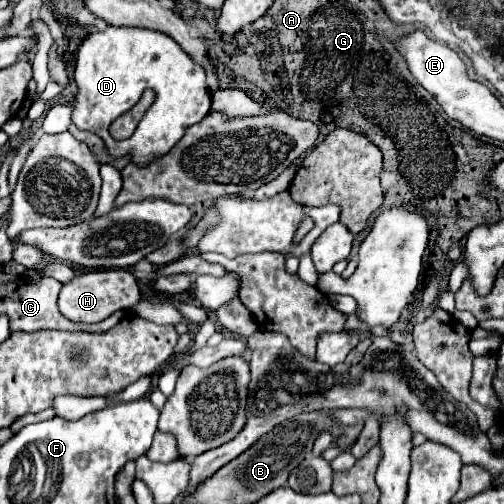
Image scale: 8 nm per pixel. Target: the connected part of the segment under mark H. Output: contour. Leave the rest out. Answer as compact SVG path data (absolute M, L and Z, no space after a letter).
M89 270L83 274L77 274L69 284L63 284L59 294L59 310L73 322L101 322L107 316L111 316L117 310L129 310L141 300L141 292L137 290L137 280L129 270Z

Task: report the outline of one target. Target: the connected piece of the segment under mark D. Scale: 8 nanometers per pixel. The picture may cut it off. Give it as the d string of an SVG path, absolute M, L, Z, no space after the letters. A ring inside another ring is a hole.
M107 26L107 30L103 30L103 32L93 32L79 46L73 80L77 84L77 94L75 94L75 100L71 102L71 106L73 106L71 120L77 124L79 130L97 134L105 142L105 148L113 158L129 156L131 164L137 164L137 166L145 166L145 164L161 158L163 154L167 154L181 140L185 130L193 124L199 124L209 114L209 108L211 108L211 94L205 88L205 70L199 64L193 64L189 54L185 54L181 50L181 46L177 46L175 40L171 40L169 36L155 32L155 30ZM147 88L151 88L155 92L155 100L143 114L133 136L127 140L113 140L109 134L109 124L115 118L119 118L123 112L133 108Z

